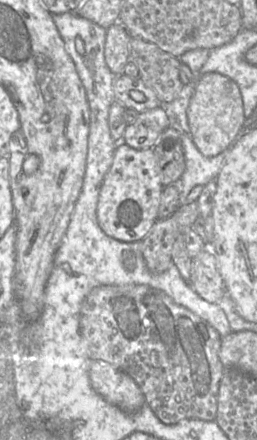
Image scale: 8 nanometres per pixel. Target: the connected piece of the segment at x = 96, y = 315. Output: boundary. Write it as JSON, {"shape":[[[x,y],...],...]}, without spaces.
{"shape":[[[102,285],[93,288],[80,310],[79,332],[91,361],[105,362],[126,372],[141,389],[146,404],[168,424],[183,419],[214,421],[224,366],[219,359],[222,337],[209,323],[148,285]]]}

